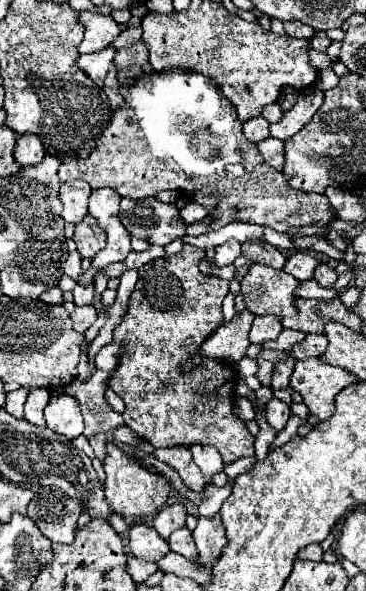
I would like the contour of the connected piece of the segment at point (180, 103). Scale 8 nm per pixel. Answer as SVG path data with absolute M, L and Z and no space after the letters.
M162 69L154 73L144 73L134 79L130 85L120 87L124 105L116 109L110 117L110 123L94 139L94 149L86 159L66 159L58 170L60 181L84 179L92 187L112 187L120 197L144 199L152 197L158 191L180 191L190 201L202 205L208 215L202 221L196 221L186 227L186 235L198 237L206 235L212 229L220 229L230 221L250 221L256 225L272 227L274 231L284 233L288 227L318 225L326 227L334 221L336 211L330 205L326 195L320 193L302 193L288 185L288 179L278 169L266 169L266 161L260 157L256 143L248 141L242 133L242 121L236 115L236 107L222 95L218 85L192 69Z

